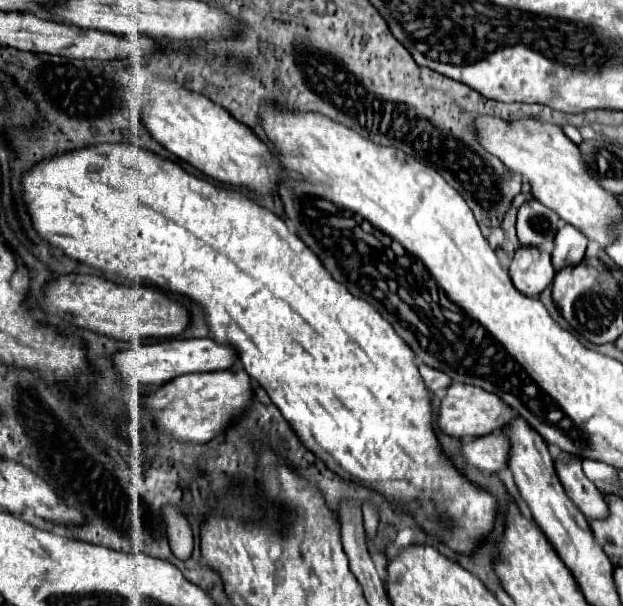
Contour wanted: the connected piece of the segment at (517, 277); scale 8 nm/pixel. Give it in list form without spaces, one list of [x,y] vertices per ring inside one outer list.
[[[521,245],[509,267],[513,285],[527,297],[537,297],[545,287],[553,283],[555,269],[551,265],[551,255],[539,251],[537,247]]]

